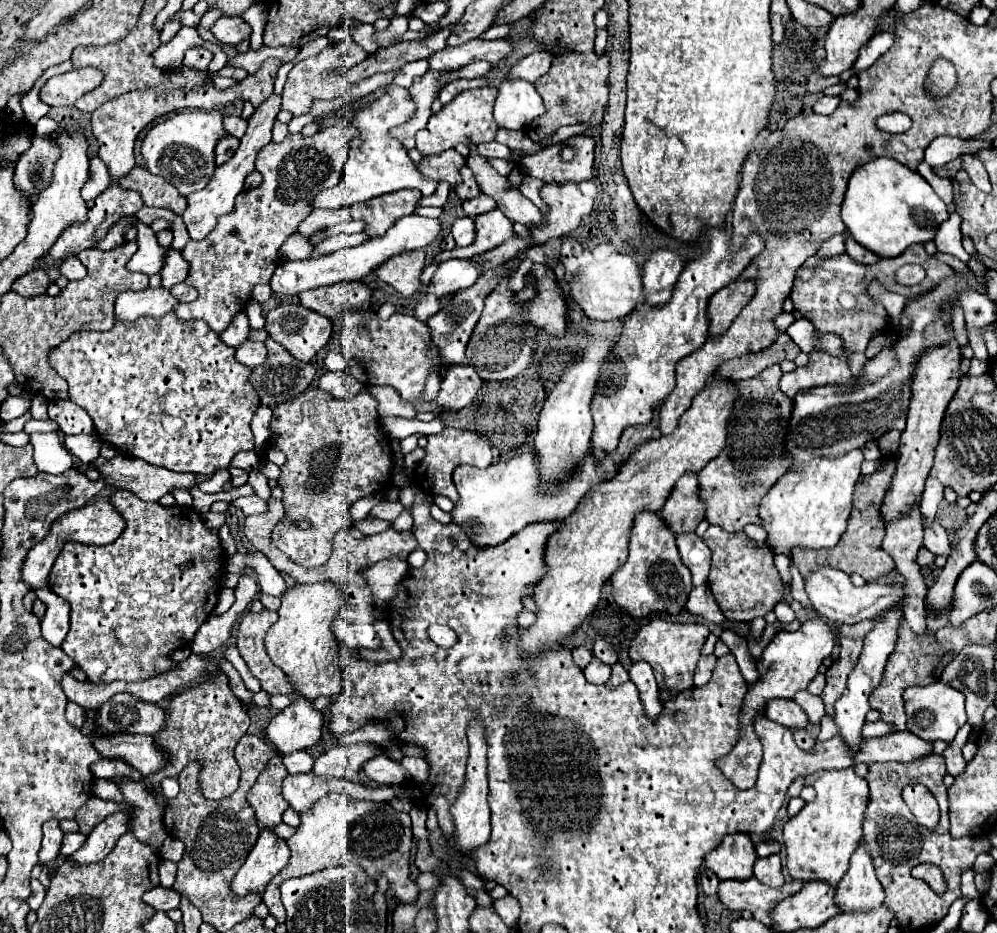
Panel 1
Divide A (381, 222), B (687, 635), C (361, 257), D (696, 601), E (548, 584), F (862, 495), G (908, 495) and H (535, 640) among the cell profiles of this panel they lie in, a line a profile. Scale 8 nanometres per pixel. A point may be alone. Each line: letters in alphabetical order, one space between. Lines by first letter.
A
B
C
D
E H
F
G

